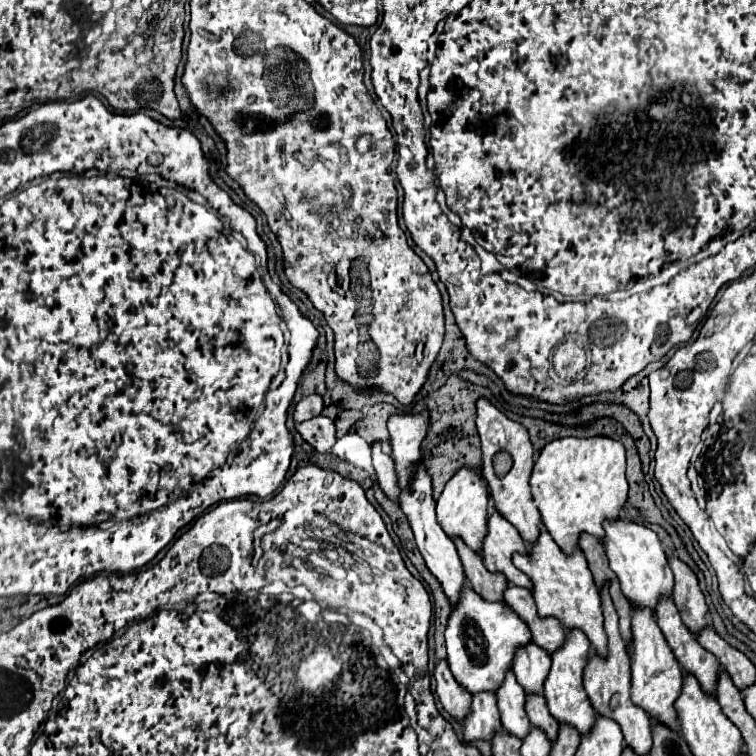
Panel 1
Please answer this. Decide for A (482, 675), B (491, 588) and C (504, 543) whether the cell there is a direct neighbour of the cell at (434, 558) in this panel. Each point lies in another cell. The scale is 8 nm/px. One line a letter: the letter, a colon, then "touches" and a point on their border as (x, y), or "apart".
A: touches (459, 597)
B: touches (461, 561)
C: apart

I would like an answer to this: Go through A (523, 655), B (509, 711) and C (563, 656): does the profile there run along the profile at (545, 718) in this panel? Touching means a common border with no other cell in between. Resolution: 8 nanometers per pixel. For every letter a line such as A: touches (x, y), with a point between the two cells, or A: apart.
A: touches (534, 694)
B: touches (526, 712)
C: touches (549, 710)

